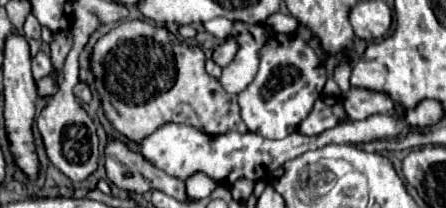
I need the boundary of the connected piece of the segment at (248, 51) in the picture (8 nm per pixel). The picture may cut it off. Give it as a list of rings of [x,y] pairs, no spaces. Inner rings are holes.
[[[223,18],[209,20],[205,24],[205,30],[221,40],[229,36],[237,40],[239,52],[235,60],[223,68],[223,76],[219,80],[227,92],[239,94],[255,78],[255,72],[259,68],[259,48],[263,46],[263,40],[267,40],[269,32],[261,24],[251,26],[251,24],[231,22]]]

